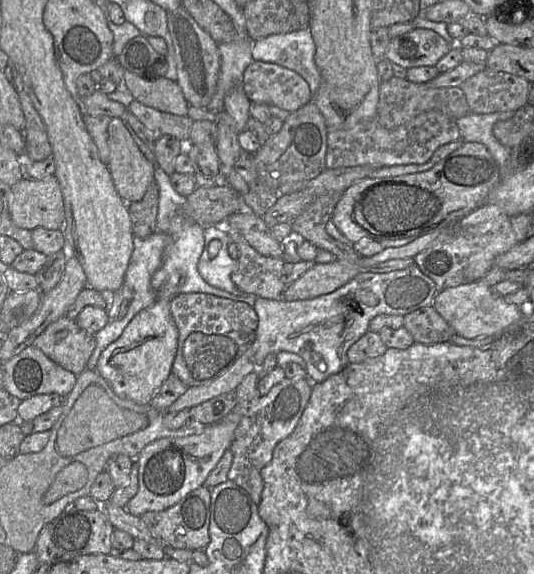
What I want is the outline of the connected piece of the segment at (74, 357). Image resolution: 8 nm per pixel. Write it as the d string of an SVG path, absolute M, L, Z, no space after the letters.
M63 316L51 323L33 342L52 361L79 375L87 367L94 351L94 335Z

